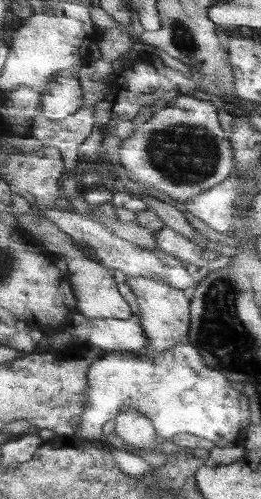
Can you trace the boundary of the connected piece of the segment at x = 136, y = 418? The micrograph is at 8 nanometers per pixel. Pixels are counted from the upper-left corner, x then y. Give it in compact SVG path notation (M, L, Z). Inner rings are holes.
M124 408L115 424L113 433L135 451L156 452L155 446L163 441L149 418L134 408Z

